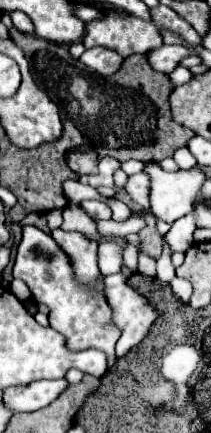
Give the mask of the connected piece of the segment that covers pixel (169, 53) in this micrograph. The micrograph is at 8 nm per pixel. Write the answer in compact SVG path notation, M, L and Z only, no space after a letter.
M162 45L160 49L154 49L148 53L148 63L152 65L154 71L158 73L172 73L172 69L178 65L182 57L190 55L188 49L178 47L178 45Z

